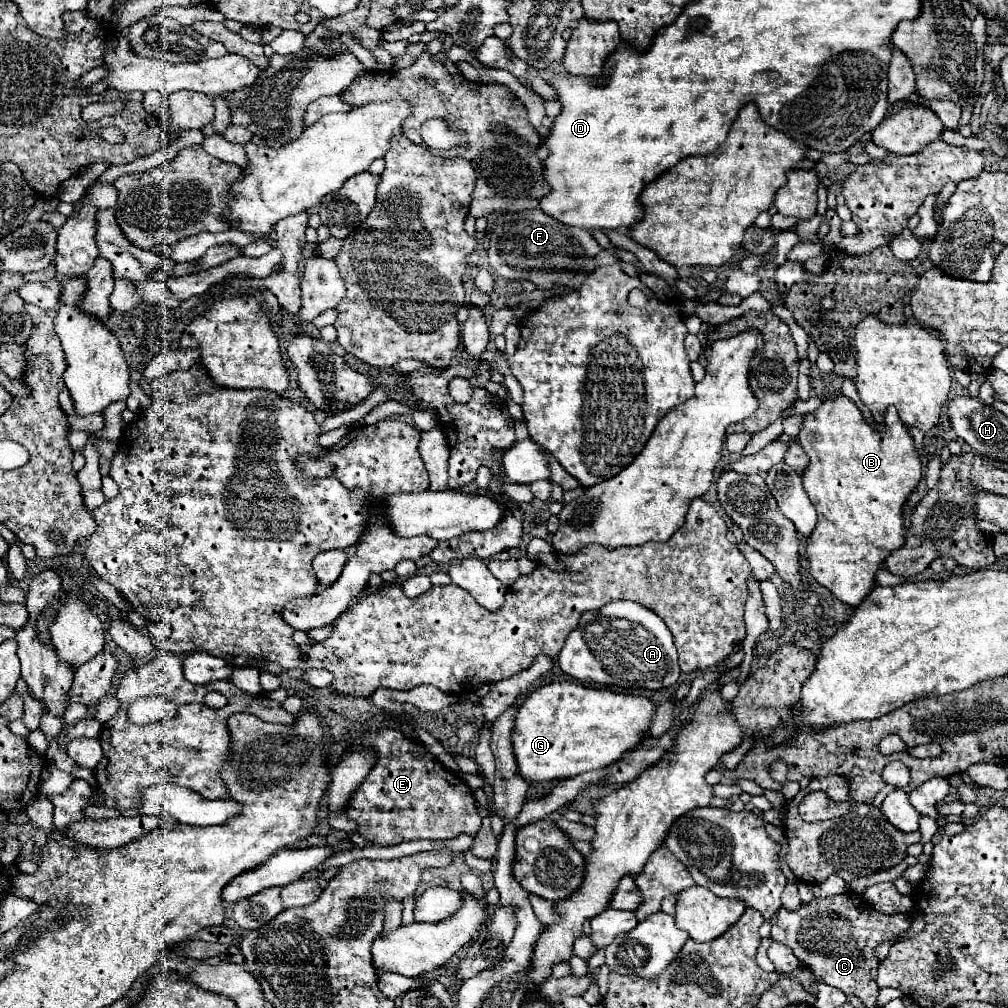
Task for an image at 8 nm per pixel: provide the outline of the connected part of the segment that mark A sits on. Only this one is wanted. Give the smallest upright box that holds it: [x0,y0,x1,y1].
[557,600,681,692]

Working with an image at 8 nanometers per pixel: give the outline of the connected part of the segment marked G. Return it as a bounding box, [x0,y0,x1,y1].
[511,682,655,782]

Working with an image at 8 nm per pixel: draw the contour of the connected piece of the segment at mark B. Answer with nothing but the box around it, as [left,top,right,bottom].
[797,394,921,606]

